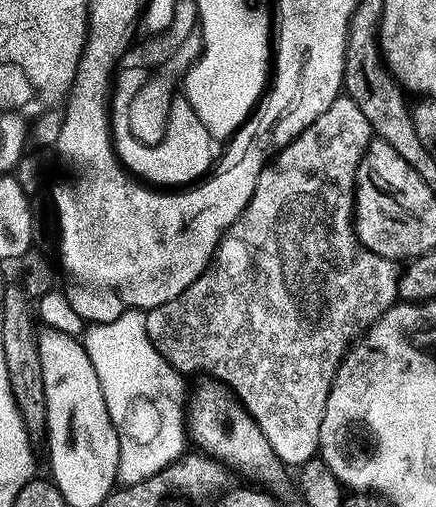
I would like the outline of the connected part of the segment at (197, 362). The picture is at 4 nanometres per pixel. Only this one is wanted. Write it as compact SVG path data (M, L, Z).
M344 95L337 96L331 107L327 107L327 111L323 111L323 115L319 115L319 119L311 123L311 127L304 129L286 149L280 149L277 156L266 165L265 170L259 175L259 183L255 183L251 199L225 230L213 253L213 258L209 261L209 266L201 272L199 279L195 279L195 283L191 283L191 287L187 287L187 291L183 291L183 295L179 295L174 301L168 301L146 312L147 335L150 336L151 343L158 349L160 355L167 359L167 363L182 375L205 373L201 375L208 375L212 380L220 381L226 386L255 419L259 431L267 435L267 443L271 443L275 455L279 455L279 459L287 467L300 467L318 456L323 415L327 413L327 399L331 395L331 387L341 366L341 360L349 352L349 346L398 300L398 262L394 258L384 257L371 251L353 232L355 170L365 153L365 148L372 140L374 140L373 128L371 123L367 123L363 111L359 111L358 105L351 98Z

